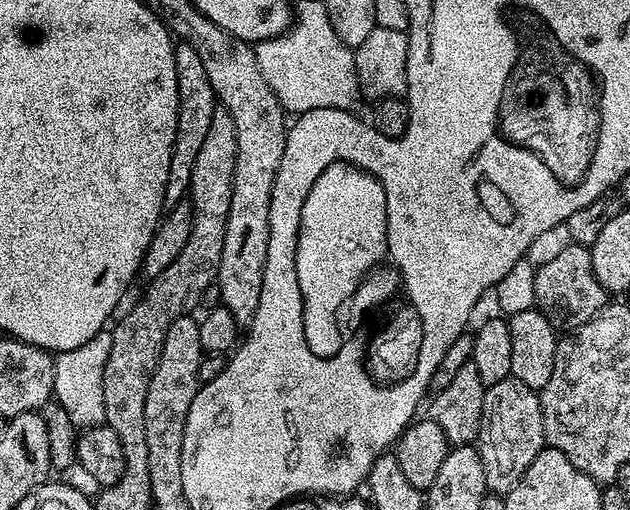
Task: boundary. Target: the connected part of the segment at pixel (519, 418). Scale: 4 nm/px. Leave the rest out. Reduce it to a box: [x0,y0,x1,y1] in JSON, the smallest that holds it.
[477,375,545,494]

